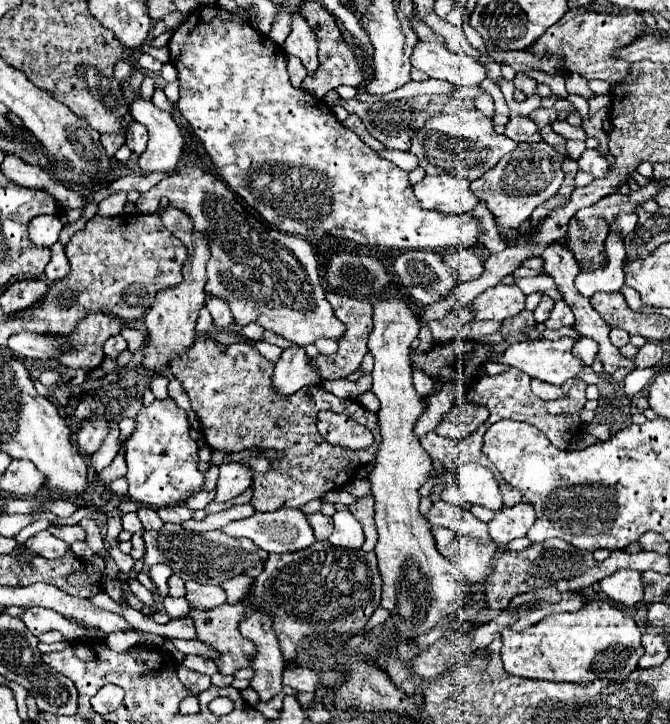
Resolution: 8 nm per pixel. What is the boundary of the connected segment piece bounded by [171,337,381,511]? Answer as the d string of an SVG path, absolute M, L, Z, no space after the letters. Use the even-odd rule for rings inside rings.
M197 337L195 345L187 351L187 355L183 355L177 361L171 361L171 371L181 381L185 393L189 395L191 409L197 413L197 417L201 421L201 431L205 435L205 443L211 449L219 449L227 455L239 453L239 451L245 451L245 449L251 449L251 451L277 449L281 453L281 459L273 461L273 471L253 473L251 505L257 511L275 511L275 509L281 509L281 507L301 507L311 499L319 499L327 491L345 487L349 481L355 479L357 471L363 465L373 463L373 459L375 459L375 451L381 443L381 433L379 433L375 413L363 409L355 399L335 397L333 393L323 389L323 385L307 385L307 387L301 389L301 393L295 393L287 399L279 397L275 391L271 391L273 363L267 361L255 347L251 347L247 343L235 343L235 345L229 345L229 347L223 347L217 341ZM321 409L345 413L353 421L357 421L359 425L365 425L367 429L371 429L371 433L375 437L373 445L365 447L363 451L347 451L347 447L333 447L331 443L321 439L321 435L315 427L315 417Z

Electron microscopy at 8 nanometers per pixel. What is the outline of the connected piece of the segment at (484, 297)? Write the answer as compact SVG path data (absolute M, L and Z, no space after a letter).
M495 285L481 293L473 303L475 319L493 319L505 321L507 317L515 317L525 307L525 295L517 285Z

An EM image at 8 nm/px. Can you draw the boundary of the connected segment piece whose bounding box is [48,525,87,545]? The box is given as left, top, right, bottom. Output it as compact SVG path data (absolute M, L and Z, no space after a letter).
M51 525L51 531L55 537L59 537L59 539L63 539L65 543L69 543L69 545L73 545L75 541L85 541L87 539L87 533L79 527L79 525L73 525L73 527L61 527L61 529L57 529L57 527L53 527Z

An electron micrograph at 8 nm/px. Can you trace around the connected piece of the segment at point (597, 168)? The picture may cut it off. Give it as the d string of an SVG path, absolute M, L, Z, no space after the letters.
M585 149L583 155L577 159L577 163L579 163L579 167L583 171L593 173L597 179L599 177L605 177L607 171L609 171L609 165L607 165L605 155L601 151L597 151L597 149Z

